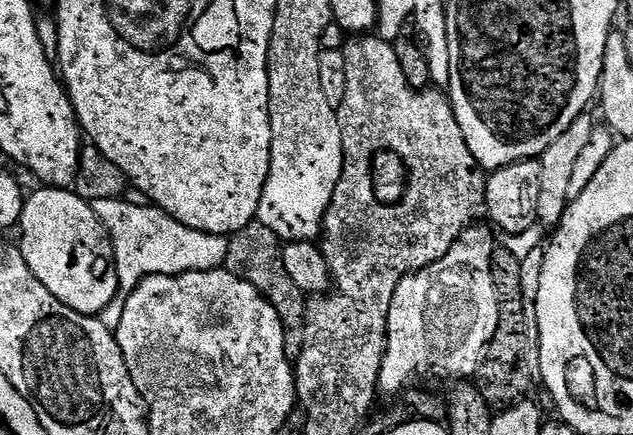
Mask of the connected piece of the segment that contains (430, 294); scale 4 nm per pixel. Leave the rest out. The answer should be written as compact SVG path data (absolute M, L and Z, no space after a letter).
M478 227L464 229L452 250L444 254L444 258L424 270L404 277L400 286L396 286L396 294L392 294L392 306L386 319L386 352L382 356L382 369L378 379L383 389L395 388L395 393L401 394L417 385L421 376L470 378L477 373L498 325L498 295L492 282L490 265L490 256L496 247L496 236L489 227Z

